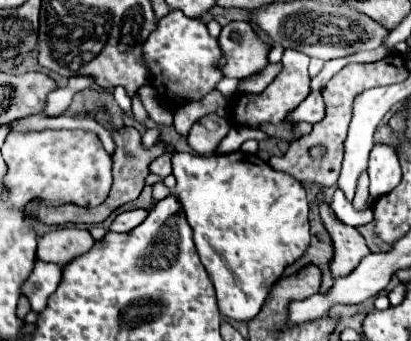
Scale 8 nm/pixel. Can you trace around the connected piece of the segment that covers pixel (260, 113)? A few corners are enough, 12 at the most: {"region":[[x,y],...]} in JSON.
{"region":[[285,50],[261,94],[231,96],[233,124],[279,124],[309,96],[309,56]]}

